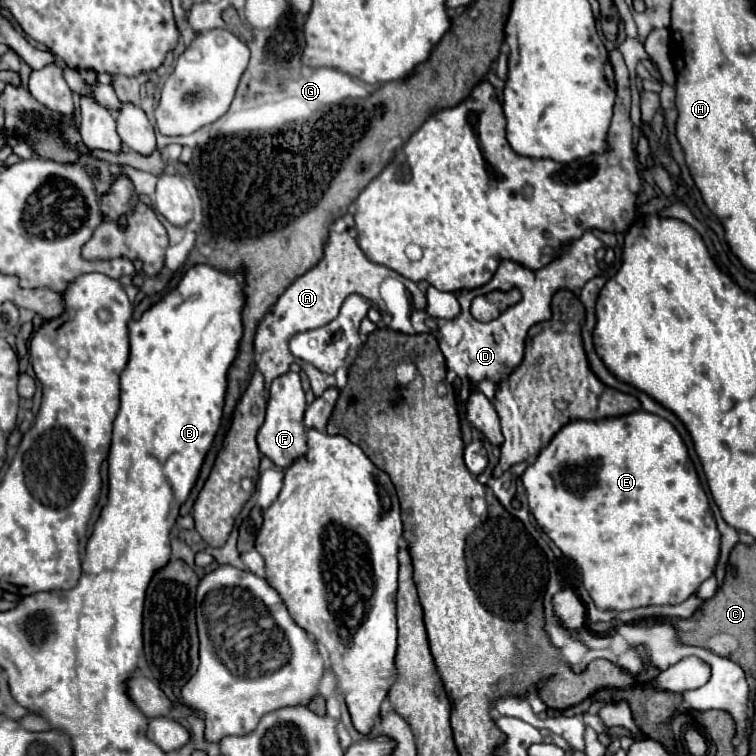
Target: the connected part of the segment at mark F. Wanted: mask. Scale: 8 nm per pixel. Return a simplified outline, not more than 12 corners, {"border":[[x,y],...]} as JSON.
{"border":[[297,373],[271,383],[259,451],[281,469],[307,453]]}

